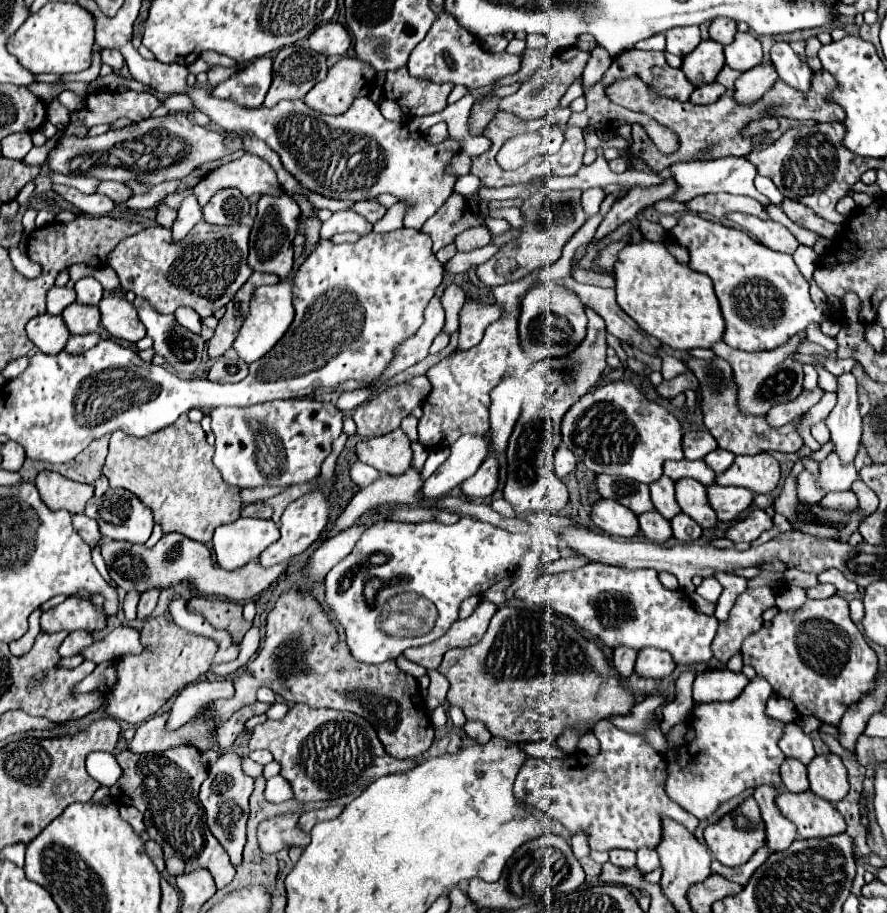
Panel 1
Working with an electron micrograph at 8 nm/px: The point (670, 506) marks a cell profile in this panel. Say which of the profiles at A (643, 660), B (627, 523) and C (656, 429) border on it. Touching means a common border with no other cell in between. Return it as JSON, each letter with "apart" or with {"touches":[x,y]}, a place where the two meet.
{"A":"apart","B":"apart","C":{"touches":[656,479]}}

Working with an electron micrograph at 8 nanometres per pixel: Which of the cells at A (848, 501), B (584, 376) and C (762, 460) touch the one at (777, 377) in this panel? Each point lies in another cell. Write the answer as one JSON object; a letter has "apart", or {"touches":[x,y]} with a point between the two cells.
{"A":"apart","B":"apart","C":"apart"}

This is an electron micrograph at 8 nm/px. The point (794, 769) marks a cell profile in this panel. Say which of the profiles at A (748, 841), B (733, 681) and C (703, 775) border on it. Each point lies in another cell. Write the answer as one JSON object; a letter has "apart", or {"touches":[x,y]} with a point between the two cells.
{"A":"apart","B":"apart","C":{"touches":[780,774]}}

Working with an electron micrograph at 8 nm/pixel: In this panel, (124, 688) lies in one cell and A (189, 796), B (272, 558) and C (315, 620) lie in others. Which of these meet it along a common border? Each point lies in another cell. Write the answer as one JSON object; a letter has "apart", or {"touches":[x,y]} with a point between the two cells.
{"A":"apart","B":"apart","C":{"touches":[146,719]}}

